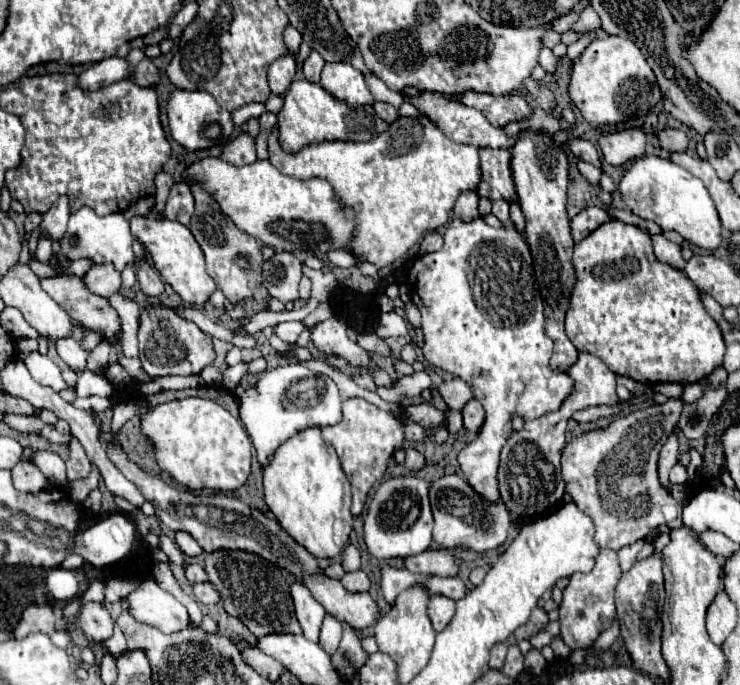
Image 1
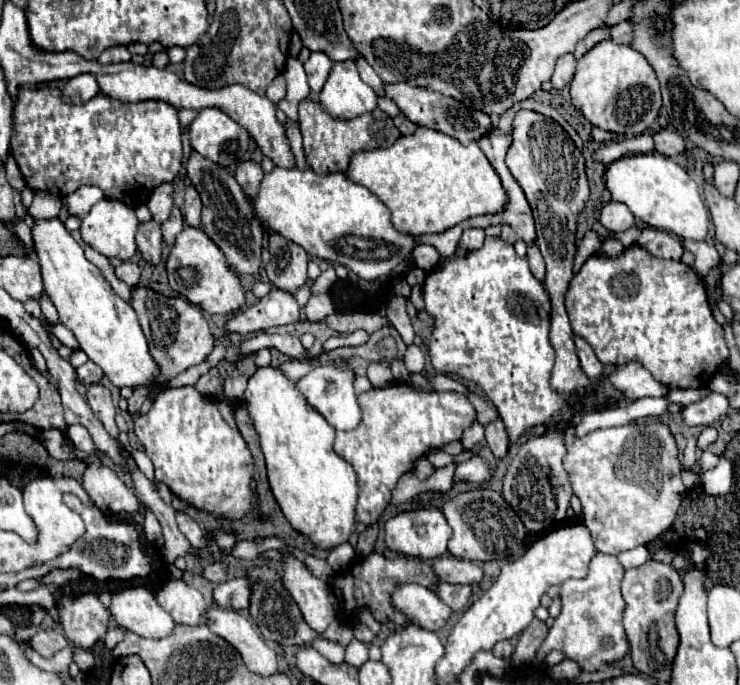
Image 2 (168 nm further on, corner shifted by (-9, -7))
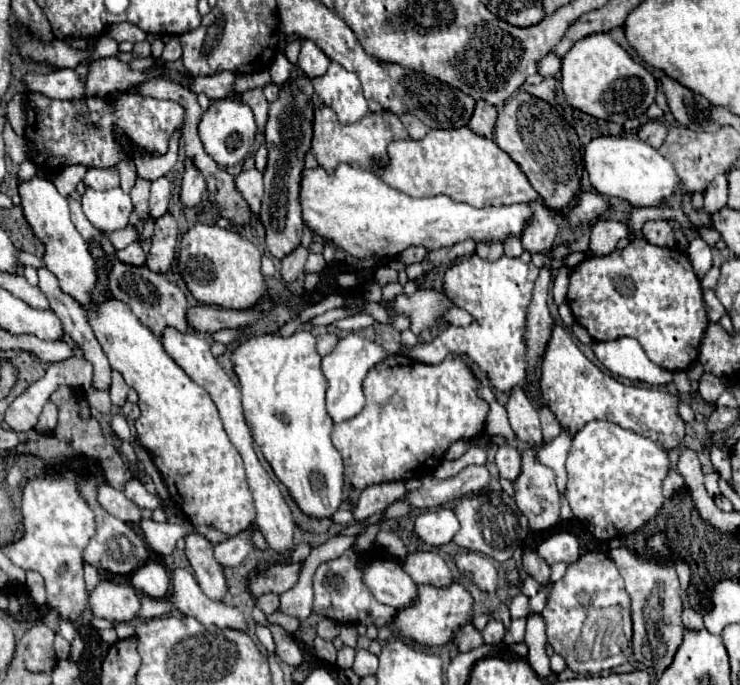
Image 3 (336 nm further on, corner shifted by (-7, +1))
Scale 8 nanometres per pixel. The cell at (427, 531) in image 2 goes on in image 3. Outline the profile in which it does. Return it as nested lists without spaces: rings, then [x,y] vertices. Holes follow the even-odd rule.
[[[439,507],[437,511],[423,511],[415,517],[415,533],[431,547],[441,547],[453,539],[459,529],[457,517],[451,509]]]

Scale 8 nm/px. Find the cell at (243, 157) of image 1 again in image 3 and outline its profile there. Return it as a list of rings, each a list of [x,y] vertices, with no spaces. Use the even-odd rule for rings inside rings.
[[[257,169],[241,171],[235,177],[235,185],[249,203],[251,211],[257,215],[257,211],[261,209],[261,195],[263,195],[263,173],[259,173]]]

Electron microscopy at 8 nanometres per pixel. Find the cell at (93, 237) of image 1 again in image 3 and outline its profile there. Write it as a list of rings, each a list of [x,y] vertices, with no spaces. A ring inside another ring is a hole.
[[[87,189],[81,197],[81,205],[91,225],[107,235],[117,229],[125,229],[129,225],[129,215],[133,211],[131,197],[123,189]]]

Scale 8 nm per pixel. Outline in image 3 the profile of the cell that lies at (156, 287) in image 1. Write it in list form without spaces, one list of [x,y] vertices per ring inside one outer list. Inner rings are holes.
[[[137,179],[133,189],[131,189],[131,201],[133,201],[133,209],[137,213],[139,219],[151,219],[149,215],[149,181]]]

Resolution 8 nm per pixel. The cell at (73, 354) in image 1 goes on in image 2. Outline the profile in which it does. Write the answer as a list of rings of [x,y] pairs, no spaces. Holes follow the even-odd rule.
[[[55,323],[55,325],[51,325],[51,333],[63,343],[63,345],[67,345],[69,349],[79,349],[79,343],[77,343],[77,339],[75,339],[75,335],[67,329],[67,327],[63,327],[63,323]]]

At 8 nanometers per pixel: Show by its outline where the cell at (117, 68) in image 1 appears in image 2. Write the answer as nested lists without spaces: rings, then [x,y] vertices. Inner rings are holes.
[[[83,73],[83,75],[71,77],[61,91],[67,103],[87,103],[87,99],[93,99],[99,93],[99,85],[93,75]]]

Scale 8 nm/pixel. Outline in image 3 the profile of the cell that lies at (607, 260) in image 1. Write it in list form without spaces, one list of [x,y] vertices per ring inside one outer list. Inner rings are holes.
[[[633,239],[621,251],[615,249],[609,255],[589,257],[581,261],[569,275],[567,303],[577,323],[583,325],[595,341],[615,341],[619,337],[633,337],[641,343],[653,363],[671,373],[687,371],[693,363],[697,363],[699,345],[709,325],[703,289],[687,253],[683,253],[681,249],[661,249],[649,245],[645,239]]]

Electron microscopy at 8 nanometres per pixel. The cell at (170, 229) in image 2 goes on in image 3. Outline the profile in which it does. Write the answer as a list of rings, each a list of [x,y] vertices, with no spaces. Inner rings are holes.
[[[171,213],[155,219],[155,233],[151,239],[151,251],[147,255],[147,267],[155,273],[165,273],[171,269],[177,243],[177,221]]]

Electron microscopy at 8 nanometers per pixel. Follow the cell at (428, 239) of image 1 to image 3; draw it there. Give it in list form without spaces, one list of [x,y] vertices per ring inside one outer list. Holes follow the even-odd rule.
[[[409,247],[401,253],[401,261],[405,265],[411,265],[411,263],[421,263],[427,255],[427,249],[425,247]]]

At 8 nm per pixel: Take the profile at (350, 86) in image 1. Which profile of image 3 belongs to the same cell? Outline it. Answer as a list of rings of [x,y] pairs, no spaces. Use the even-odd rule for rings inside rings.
[[[331,61],[325,77],[313,81],[313,87],[319,99],[337,113],[341,123],[355,123],[369,111],[357,75],[335,61]]]

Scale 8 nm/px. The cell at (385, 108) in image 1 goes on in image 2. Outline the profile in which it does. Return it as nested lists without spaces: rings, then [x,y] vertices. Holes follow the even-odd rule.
[[[405,115],[393,117],[393,123],[395,123],[395,127],[401,131],[401,135],[411,135],[411,133],[415,133],[415,129],[417,129],[417,125],[411,123]]]

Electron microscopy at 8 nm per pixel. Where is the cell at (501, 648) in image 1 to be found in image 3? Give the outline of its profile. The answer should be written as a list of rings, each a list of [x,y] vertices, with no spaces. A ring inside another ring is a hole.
[[[491,619],[491,621],[487,623],[485,631],[483,631],[485,643],[487,643],[487,645],[499,645],[499,643],[503,641],[503,637],[505,637],[505,627],[503,627],[503,623]]]

